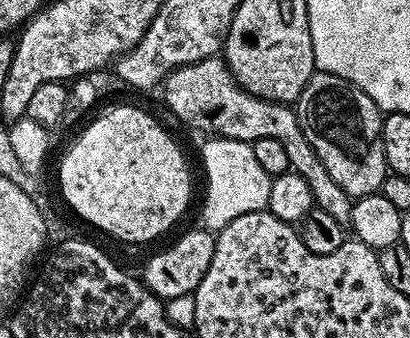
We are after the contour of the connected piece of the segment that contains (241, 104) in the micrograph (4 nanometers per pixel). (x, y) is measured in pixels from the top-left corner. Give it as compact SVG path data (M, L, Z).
M219 56L177 68L168 78L163 79L162 90L168 108L181 121L188 122L199 130L208 130L208 135L250 143L261 140L262 137L279 140L291 161L290 169L303 175L303 179L309 184L316 207L329 212L329 216L333 216L337 224L350 227L353 199L345 192L345 188L341 188L341 184L337 184L337 180L333 180L333 176L329 176L325 164L321 164L321 156L317 156L317 152L313 152L313 144L305 140L305 132L301 132L299 118L290 105L270 102L250 94L231 75L226 61Z

